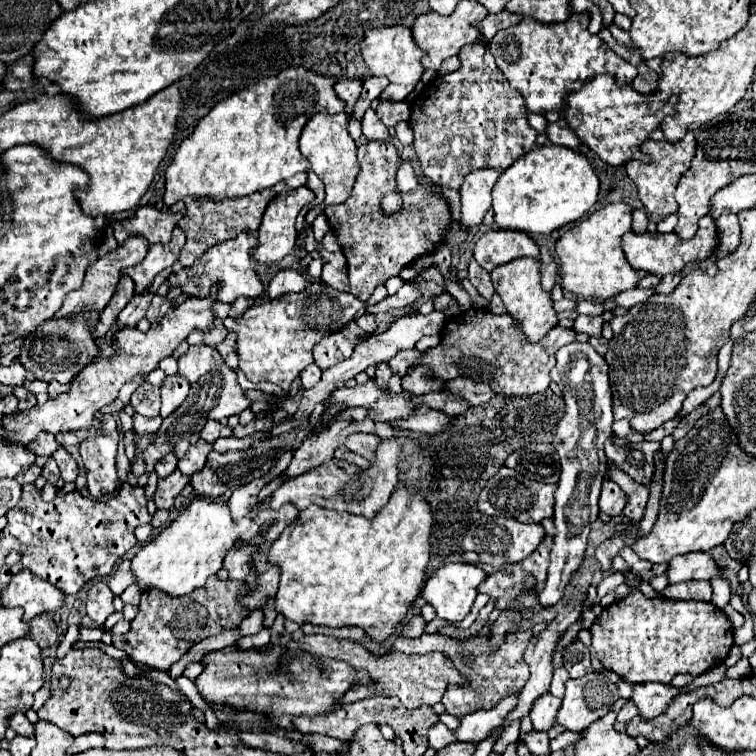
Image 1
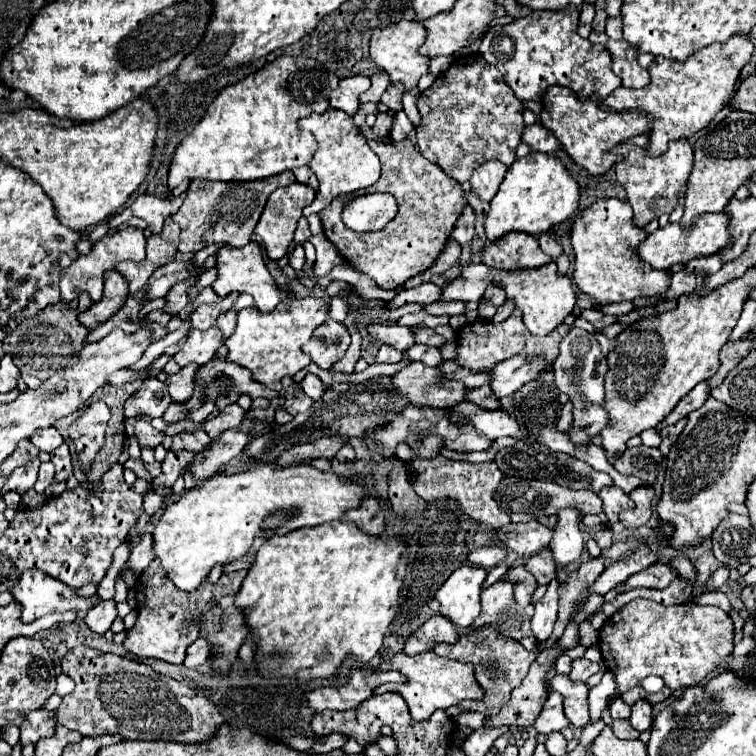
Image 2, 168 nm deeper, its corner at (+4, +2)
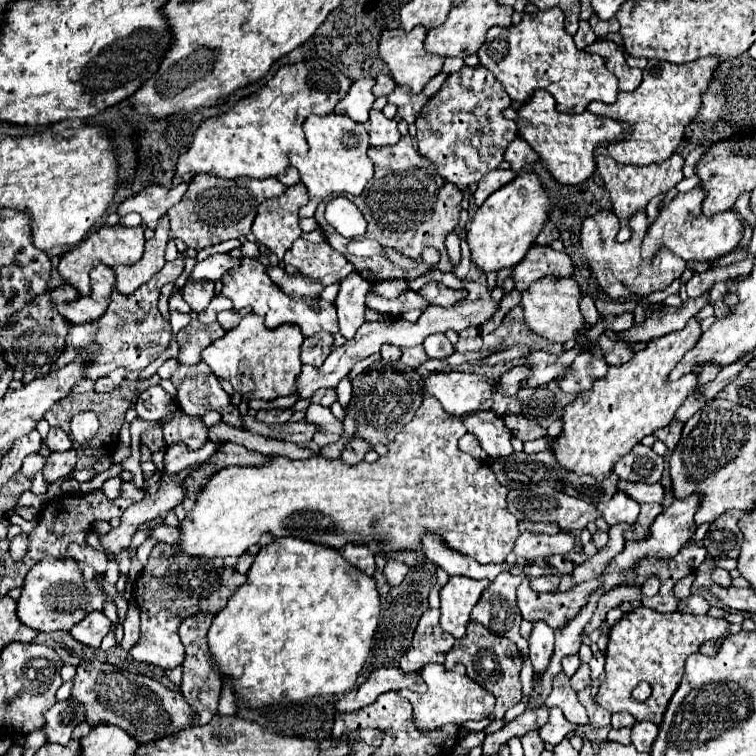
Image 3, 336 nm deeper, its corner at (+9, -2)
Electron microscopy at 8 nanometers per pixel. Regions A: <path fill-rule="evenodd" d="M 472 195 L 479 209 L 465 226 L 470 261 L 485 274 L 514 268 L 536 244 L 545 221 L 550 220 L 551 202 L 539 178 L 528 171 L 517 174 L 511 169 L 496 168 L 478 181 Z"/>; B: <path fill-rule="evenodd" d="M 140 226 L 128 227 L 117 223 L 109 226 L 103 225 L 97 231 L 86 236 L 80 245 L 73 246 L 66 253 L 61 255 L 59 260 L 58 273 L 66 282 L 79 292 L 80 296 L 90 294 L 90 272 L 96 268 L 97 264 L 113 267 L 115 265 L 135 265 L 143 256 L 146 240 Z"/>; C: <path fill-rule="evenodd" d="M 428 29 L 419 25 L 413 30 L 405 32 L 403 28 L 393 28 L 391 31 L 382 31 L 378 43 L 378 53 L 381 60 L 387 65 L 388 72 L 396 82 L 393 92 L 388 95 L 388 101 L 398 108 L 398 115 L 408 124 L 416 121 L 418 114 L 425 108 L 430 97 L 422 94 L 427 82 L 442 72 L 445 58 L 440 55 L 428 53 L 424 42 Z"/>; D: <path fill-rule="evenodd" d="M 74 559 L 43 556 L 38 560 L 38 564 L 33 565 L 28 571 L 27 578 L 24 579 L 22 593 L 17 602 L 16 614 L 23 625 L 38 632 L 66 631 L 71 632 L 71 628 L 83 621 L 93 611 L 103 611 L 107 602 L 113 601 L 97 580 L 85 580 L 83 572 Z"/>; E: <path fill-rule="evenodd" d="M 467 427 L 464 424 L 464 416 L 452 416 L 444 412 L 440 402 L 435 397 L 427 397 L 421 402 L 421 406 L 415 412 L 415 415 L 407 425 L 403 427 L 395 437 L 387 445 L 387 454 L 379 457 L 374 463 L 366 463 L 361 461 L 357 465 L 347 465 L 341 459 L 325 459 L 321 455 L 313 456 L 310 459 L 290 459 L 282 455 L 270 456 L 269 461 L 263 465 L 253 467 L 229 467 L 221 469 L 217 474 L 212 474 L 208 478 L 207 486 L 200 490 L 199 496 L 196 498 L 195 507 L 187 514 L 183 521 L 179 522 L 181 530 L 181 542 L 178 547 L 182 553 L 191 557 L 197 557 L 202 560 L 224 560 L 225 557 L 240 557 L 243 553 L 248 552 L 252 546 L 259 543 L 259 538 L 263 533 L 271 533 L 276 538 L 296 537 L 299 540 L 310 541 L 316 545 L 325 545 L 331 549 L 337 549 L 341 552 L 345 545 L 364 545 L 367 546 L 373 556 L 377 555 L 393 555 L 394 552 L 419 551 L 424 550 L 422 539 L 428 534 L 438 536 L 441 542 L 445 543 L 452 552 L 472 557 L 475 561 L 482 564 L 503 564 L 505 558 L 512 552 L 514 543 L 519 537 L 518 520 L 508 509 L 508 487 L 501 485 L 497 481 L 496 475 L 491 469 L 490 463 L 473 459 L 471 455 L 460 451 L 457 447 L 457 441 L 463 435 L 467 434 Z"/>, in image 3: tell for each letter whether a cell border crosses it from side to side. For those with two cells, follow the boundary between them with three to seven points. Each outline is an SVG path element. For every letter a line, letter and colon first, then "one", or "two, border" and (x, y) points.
A: two, border (518, 174), (501, 188), (495, 190), (479, 206)
B: one
C: two, border (396, 84), (405, 85), (413, 94), (421, 94)
D: one
E: one

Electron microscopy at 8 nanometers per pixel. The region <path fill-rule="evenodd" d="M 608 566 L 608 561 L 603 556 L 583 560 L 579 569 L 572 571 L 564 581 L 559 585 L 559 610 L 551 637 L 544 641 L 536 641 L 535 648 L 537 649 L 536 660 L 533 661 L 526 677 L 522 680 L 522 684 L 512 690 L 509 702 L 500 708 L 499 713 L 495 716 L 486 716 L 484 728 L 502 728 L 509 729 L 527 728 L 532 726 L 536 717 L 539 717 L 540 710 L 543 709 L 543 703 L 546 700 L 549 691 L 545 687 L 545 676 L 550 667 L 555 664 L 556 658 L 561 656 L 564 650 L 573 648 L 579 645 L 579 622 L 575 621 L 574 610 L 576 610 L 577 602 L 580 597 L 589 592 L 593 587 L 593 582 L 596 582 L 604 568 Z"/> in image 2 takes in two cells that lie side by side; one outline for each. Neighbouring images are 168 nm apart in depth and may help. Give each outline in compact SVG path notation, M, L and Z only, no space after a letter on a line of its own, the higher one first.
M603 556L583 560L579 569L572 571L564 581L560 582L559 610L556 622L551 637L544 641L535 642L537 652L557 646L557 641L560 639L565 626L568 625L569 618L575 614L574 610L576 610L580 597L592 589L593 582L596 582L606 566L608 566L608 561Z
M573 615L572 618L569 618L568 625L565 626L560 639L557 641L557 646L543 649L541 652L536 652L536 660L533 661L526 677L522 680L522 684L512 690L509 702L504 704L503 708L500 708L499 713L496 713L495 716L486 716L484 728L507 727L514 730L517 729L517 727L526 729L528 726L534 724L536 717L539 717L540 710L543 709L543 703L549 693L544 683L546 673L550 667L555 664L556 658L561 656L564 650L579 645L578 625L579 622L575 621L575 616Z

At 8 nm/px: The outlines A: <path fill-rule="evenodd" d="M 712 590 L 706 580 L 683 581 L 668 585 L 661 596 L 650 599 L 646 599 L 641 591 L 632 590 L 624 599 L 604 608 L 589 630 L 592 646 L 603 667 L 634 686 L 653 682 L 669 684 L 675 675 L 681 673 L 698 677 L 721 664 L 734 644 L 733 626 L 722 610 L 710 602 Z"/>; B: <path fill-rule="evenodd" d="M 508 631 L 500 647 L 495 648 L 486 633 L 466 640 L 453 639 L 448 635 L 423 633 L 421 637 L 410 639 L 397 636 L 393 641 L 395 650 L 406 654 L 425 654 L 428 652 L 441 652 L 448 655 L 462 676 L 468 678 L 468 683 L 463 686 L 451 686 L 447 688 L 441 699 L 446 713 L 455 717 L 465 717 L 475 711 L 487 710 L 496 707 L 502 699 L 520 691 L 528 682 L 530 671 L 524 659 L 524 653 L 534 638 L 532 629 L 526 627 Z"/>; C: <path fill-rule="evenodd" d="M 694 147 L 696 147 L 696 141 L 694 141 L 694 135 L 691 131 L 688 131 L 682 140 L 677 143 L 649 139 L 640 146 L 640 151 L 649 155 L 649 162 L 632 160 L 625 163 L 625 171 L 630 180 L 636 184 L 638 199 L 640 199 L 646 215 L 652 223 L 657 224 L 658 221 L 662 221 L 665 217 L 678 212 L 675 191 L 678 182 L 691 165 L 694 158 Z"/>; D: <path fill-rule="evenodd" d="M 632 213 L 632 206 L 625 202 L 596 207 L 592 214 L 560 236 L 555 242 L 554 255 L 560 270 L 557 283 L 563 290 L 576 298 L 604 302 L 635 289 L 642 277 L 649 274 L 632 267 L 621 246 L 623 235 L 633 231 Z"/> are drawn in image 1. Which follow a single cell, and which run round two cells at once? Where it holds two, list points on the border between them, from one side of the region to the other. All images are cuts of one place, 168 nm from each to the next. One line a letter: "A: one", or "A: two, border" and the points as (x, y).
A: two, border (661, 596), (681, 600), (706, 600), (709, 602)
B: one
C: one
D: one

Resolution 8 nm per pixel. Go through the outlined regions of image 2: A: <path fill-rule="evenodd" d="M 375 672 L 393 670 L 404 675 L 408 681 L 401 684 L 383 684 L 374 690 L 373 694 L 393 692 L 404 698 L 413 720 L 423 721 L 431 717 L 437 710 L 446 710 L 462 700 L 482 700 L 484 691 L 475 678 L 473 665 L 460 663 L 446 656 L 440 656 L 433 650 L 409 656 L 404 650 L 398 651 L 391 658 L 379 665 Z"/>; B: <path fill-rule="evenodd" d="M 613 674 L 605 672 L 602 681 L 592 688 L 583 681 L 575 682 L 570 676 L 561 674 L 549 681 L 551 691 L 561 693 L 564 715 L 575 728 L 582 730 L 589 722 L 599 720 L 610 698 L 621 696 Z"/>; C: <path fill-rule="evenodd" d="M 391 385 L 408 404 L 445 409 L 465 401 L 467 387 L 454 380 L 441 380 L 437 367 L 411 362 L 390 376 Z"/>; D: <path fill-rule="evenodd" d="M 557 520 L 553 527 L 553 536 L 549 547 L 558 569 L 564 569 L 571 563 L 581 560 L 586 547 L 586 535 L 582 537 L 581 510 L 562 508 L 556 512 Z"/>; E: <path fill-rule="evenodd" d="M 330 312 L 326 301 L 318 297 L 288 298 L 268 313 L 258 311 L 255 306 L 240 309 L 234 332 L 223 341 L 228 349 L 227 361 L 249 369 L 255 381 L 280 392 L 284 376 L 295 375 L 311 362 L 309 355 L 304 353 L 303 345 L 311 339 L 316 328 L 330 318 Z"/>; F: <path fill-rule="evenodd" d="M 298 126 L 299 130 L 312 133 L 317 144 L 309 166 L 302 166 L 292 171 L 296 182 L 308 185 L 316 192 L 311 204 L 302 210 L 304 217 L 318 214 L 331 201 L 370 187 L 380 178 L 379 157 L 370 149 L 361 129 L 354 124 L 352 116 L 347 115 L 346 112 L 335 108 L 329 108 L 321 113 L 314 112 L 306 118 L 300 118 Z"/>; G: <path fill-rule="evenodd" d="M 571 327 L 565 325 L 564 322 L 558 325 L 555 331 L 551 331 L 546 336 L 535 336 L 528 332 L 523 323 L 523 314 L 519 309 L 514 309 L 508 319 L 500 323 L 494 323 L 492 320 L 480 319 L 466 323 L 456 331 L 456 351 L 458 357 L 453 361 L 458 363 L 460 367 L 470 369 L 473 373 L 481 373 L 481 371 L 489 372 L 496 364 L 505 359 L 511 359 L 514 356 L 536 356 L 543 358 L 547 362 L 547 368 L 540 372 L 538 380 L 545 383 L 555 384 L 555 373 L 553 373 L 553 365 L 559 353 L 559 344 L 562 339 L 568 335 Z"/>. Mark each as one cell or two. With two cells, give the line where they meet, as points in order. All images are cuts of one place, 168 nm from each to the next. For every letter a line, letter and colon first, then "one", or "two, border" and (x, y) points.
A: one
B: two, border (589, 688), (587, 690), (587, 709), (590, 721)
C: one
D: one
E: one
F: two, border (309, 166), (318, 182), (316, 192)
G: one

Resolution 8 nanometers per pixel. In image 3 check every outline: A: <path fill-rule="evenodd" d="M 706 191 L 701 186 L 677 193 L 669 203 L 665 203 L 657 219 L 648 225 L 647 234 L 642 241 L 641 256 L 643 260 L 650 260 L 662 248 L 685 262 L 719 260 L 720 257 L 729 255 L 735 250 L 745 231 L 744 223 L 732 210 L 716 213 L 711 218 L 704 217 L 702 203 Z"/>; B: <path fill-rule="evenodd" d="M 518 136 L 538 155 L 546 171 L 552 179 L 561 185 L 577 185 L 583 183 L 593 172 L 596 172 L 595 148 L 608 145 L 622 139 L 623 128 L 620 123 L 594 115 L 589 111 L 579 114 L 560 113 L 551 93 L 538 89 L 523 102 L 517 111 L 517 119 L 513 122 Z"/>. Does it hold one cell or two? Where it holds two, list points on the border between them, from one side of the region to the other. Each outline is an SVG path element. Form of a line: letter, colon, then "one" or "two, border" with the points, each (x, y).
A: one
B: one

